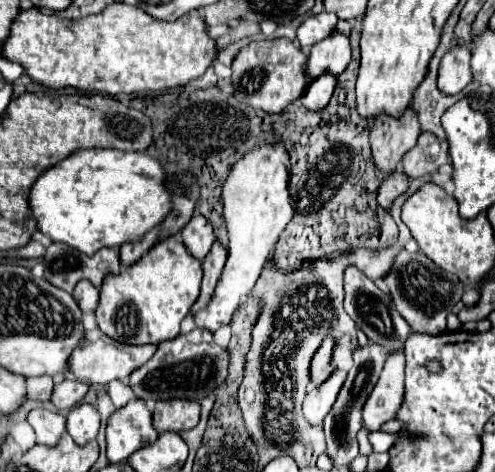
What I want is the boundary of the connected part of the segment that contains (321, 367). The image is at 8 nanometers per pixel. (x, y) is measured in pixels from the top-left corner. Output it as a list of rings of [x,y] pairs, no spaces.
[[[326,335],[322,339],[322,345],[312,355],[312,361],[310,361],[310,387],[322,385],[334,373],[332,349],[334,349],[334,339],[330,335]]]

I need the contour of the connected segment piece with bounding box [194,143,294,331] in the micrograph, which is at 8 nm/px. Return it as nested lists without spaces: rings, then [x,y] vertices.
[[[260,143],[232,163],[228,177],[222,185],[222,211],[230,237],[228,261],[218,279],[218,287],[210,297],[210,303],[194,315],[198,327],[216,331],[218,327],[230,323],[234,311],[254,289],[268,255],[274,251],[280,233],[294,215],[288,193],[288,165],[290,155],[284,143]]]

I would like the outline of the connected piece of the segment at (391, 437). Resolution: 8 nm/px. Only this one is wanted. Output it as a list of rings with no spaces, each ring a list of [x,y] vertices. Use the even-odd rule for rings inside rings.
[[[372,431],[372,433],[368,435],[368,441],[370,441],[370,445],[374,447],[374,451],[376,451],[376,453],[384,453],[384,451],[388,451],[388,447],[390,447],[390,445],[394,445],[394,443],[396,443],[396,433]]]

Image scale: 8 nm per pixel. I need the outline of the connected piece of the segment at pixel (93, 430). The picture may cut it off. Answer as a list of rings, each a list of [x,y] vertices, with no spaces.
[[[82,403],[70,409],[66,417],[66,431],[78,445],[86,445],[88,441],[96,439],[100,429],[100,415],[96,407]]]

